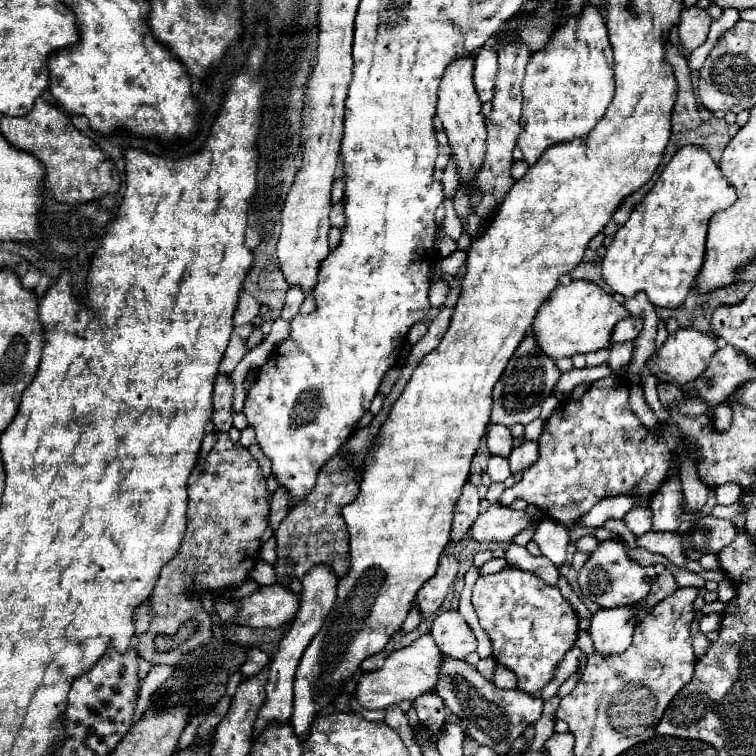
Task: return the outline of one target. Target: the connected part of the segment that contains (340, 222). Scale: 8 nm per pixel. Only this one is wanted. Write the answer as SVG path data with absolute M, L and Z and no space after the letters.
M343 200L337 202L337 204L333 204L333 208L331 208L331 226L333 226L333 228L339 228L339 230L343 230L343 226L345 226Z

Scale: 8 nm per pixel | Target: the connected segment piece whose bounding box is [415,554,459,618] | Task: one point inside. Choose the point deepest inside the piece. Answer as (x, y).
(431, 596)

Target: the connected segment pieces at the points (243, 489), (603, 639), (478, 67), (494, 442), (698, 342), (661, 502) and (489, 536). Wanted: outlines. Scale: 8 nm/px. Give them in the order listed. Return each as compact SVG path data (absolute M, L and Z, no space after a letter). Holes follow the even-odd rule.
M219 436L217 444L213 446L213 450L209 452L209 456L199 462L191 476L189 476L189 506L187 506L187 532L183 536L181 548L175 554L175 558L163 566L161 576L155 584L153 596L151 596L151 604L153 604L153 620L149 626L149 632L139 636L139 656L153 662L153 664L177 664L183 656L183 652L189 652L191 648L197 648L199 644L205 644L207 640L213 638L211 632L211 616L205 612L199 596L209 590L213 594L221 592L227 586L235 586L245 582L245 578L249 576L255 560L259 558L259 540L261 534L267 528L267 516L269 516L269 492L265 486L265 478L261 476L259 464L253 460L253 456L247 452L247 448L233 444L227 436ZM187 620L195 620L199 624L197 632L181 642L177 648L169 650L169 652L155 652L155 636L173 636L177 634L177 630L187 622Z
M615 606L601 608L591 618L589 634L595 642L595 652L619 654L631 646L633 630L637 626L635 606Z
M489 46L479 48L475 54L475 70L473 70L473 82L477 88L477 94L481 102L489 102L493 96L495 88L495 70L497 70L497 60L495 60L495 50Z
M501 424L491 426L489 432L487 432L487 446L489 446L489 452L491 452L491 454L495 454L495 456L503 456L503 458L509 458L511 450L515 448L515 444L513 444L513 436L511 436L511 430L509 430L509 428L503 428Z
M677 330L665 340L647 366L663 382L687 384L707 370L715 352L717 344L711 336L695 330Z
M673 474L671 480L667 480L667 484L663 484L663 488L659 490L659 496L655 496L655 500L651 500L651 512L653 512L653 532L673 532L679 526L679 504L683 500L683 492L681 492L681 482L679 478Z
M491 504L485 514L477 518L471 528L469 538L477 542L511 542L521 530L529 528L533 522L539 524L543 516L531 518L527 512L517 512L503 508L501 504Z

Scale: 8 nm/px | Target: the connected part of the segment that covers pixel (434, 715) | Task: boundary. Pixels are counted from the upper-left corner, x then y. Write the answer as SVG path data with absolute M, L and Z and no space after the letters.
M437 694L421 696L419 700L415 700L415 712L419 716L419 722L433 734L445 726L445 704Z

